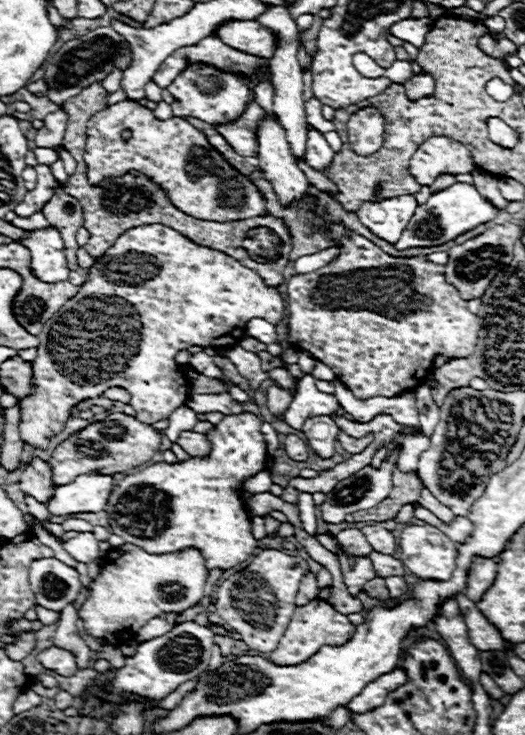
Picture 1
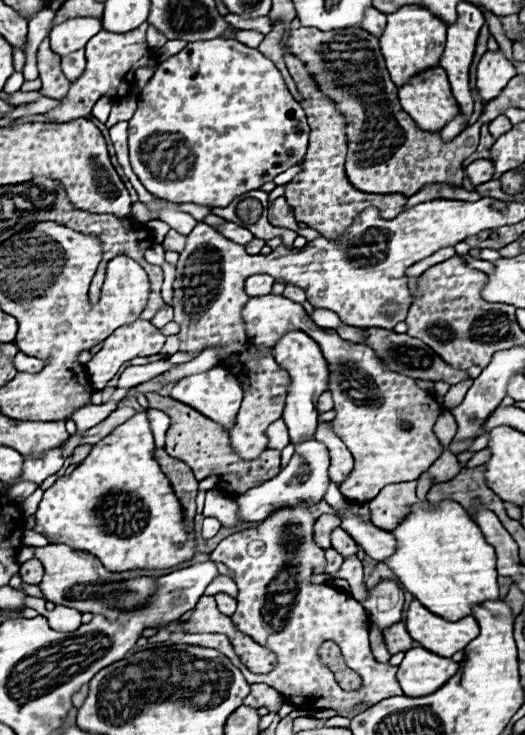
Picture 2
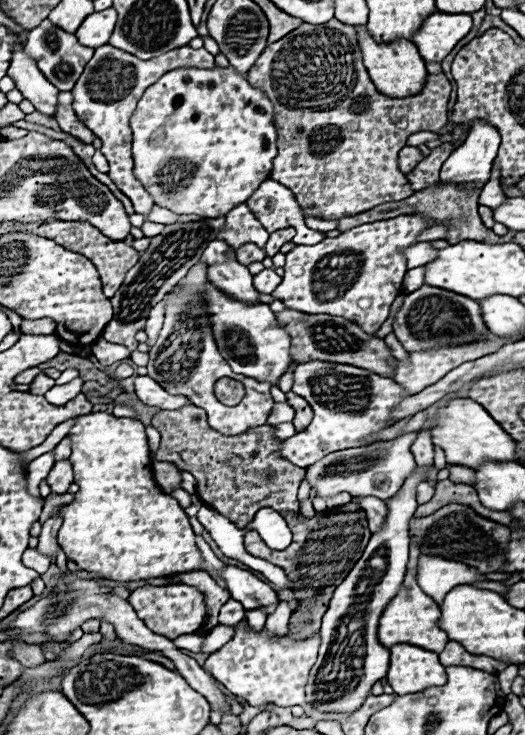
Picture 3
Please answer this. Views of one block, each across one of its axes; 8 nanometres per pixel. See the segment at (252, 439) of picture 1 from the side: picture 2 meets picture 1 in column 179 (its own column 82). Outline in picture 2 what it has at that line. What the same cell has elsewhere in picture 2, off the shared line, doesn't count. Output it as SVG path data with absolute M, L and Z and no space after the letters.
M138 412L122 426L114 428L106 438L94 444L84 462L68 476L60 476L54 486L44 492L44 498L34 514L34 532L46 536L50 542L68 544L74 550L86 550L102 560L110 572L122 570L162 570L186 562L194 556L194 528L182 520L182 506L172 492L172 486L158 462L152 458L154 436L146 412Z

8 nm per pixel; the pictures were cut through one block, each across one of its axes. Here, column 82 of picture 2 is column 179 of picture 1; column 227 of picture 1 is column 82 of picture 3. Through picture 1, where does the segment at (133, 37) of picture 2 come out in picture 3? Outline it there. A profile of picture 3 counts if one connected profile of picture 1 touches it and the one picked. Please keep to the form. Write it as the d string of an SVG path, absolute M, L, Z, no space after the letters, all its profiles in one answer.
M106 44L96 48L94 58L86 64L80 80L72 88L74 102L72 108L76 116L102 140L102 154L110 162L108 176L112 182L132 200L136 214L148 216L154 202L150 194L142 188L142 184L132 174L132 154L130 154L130 142L132 142L132 130L130 130L130 116L134 114L138 98L144 94L146 86L154 84L166 70L174 70L178 66L198 66L198 68L210 68L214 66L214 56L206 52L204 48L194 50L190 46L174 48L162 56L140 60L132 54L126 54L124 50L116 50L114 46Z

